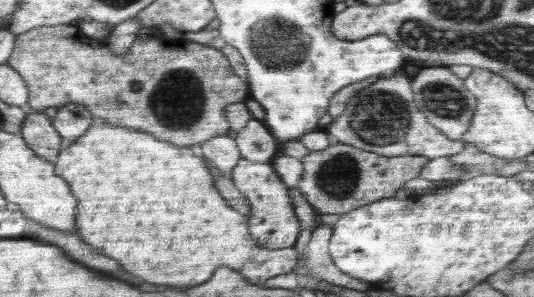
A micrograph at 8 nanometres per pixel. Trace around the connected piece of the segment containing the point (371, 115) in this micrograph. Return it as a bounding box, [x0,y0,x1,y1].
[325,72,466,160]

